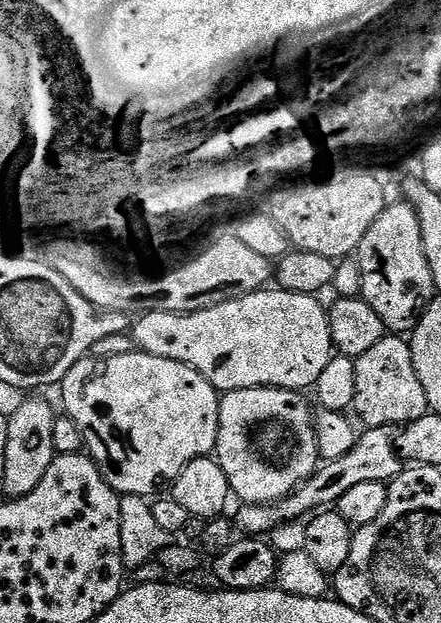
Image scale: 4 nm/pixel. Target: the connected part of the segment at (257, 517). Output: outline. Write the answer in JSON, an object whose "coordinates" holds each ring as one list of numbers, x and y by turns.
{"coordinates":[[373,427,364,430,356,438,355,447,351,452,340,459,324,462,303,486,298,487,280,503,248,503,240,506,239,516,234,516,233,519,236,528,244,536,263,537,266,536,266,531,281,526,283,522,291,523,299,518,302,520,316,509,327,509,338,504,339,498,348,489,353,489,353,485,361,485,364,481,381,481,390,484,391,480,396,479,405,469,404,460,399,457,395,441,396,436,390,427]]}

